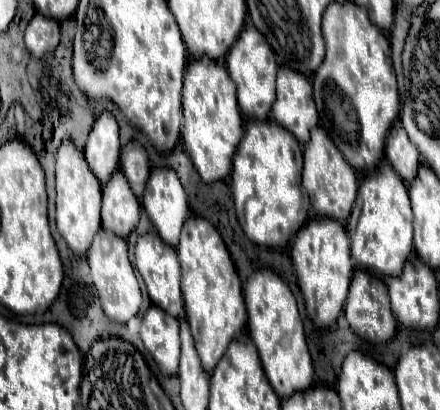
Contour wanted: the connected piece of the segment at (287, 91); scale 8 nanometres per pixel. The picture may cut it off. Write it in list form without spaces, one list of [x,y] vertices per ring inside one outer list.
[[[287,66],[277,72],[277,98],[271,108],[271,118],[285,126],[299,142],[309,140],[309,130],[317,126],[319,114],[313,100],[311,80]]]

